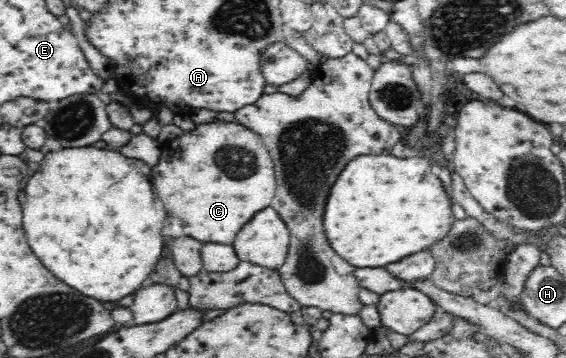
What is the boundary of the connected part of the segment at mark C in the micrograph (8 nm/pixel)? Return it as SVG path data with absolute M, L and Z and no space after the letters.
M238 123L201 124L191 132L184 132L172 141L159 144L159 148L161 157L158 165L153 167L153 182L160 191L164 207L184 221L184 235L190 235L203 244L233 245L234 237L254 215L254 211L271 205L275 191L273 161L262 138L255 131Z

